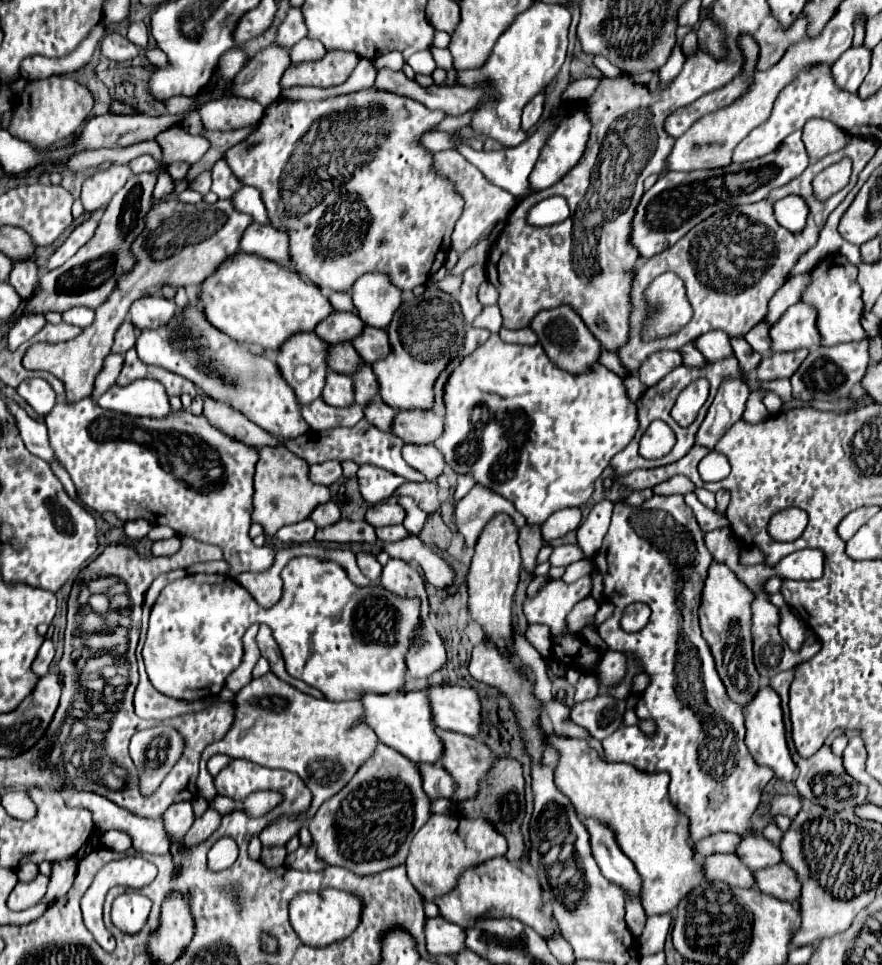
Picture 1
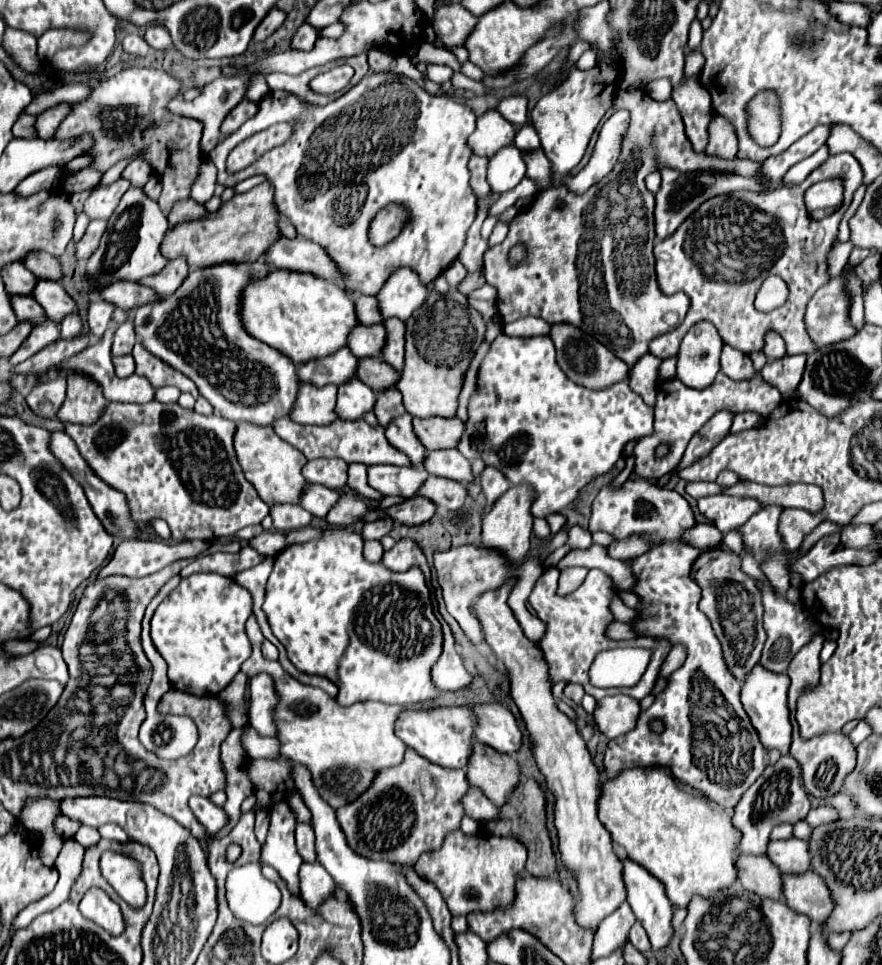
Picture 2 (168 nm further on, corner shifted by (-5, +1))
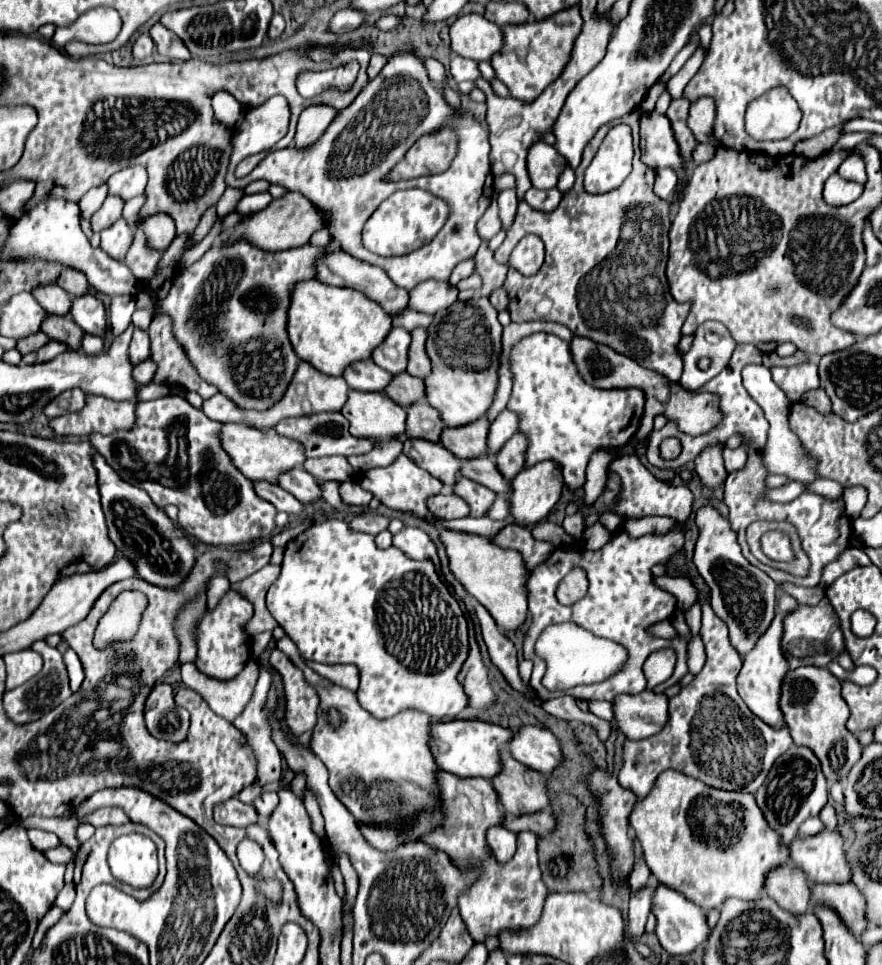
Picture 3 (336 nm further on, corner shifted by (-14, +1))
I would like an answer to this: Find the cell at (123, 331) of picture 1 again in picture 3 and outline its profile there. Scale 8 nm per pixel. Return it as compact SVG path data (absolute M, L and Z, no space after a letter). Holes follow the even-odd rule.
M140 328L134 330L128 356L130 356L132 364L138 364L150 356L150 340L148 340L148 334L144 330L140 330Z

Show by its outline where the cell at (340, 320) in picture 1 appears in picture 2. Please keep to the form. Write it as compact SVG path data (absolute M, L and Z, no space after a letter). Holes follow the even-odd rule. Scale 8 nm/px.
M359 324L359 330L351 334L351 342L347 346L357 358L377 358L385 348L387 342L385 338L387 338L387 330L383 324L377 326Z

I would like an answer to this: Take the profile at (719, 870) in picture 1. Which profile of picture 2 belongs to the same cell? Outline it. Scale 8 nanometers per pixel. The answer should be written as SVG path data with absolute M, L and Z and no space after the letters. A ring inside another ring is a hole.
M739 856L739 886L771 900L781 900L781 870L763 856Z

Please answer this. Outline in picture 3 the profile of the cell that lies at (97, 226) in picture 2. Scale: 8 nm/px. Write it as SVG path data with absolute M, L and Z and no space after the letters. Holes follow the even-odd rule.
M120 218L118 222L114 222L108 230L102 230L102 242L100 242L100 248L116 258L116 260L122 260L124 254L128 252L130 244L132 244L132 226Z

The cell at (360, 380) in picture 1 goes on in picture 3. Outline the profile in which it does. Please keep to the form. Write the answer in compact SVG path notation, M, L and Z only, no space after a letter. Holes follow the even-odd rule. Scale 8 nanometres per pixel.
M416 402L416 406L408 406L406 414L408 414L408 430L406 430L408 438L426 438L438 442L444 422L430 404Z

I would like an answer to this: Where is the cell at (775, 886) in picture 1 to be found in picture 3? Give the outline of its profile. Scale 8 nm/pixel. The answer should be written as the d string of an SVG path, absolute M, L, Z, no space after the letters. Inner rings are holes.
M852 882L844 884L814 884L810 894L810 908L816 906L832 906L840 920L848 924L848 930L856 934L856 938L866 928L864 920L864 896Z

